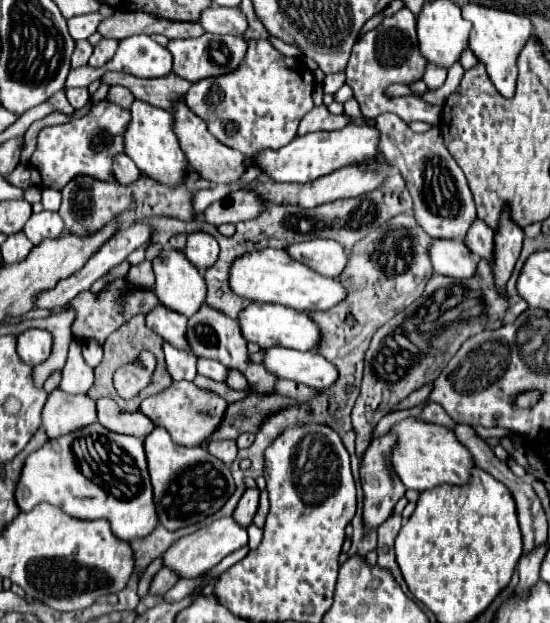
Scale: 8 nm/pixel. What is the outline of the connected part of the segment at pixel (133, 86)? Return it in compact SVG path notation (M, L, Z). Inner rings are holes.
M107 71L101 77L101 83L107 83L109 87L113 85L123 85L127 87L137 99L145 99L147 103L153 103L155 107L163 107L171 111L171 103L177 97L183 97L187 89L191 87L189 81L179 79L177 75L167 75L167 77L155 77L155 79L139 79L135 75L127 73L117 73L117 71Z

